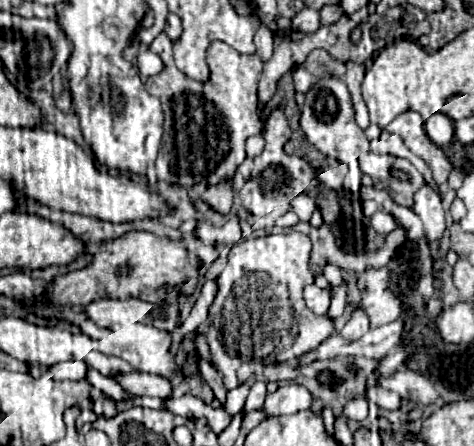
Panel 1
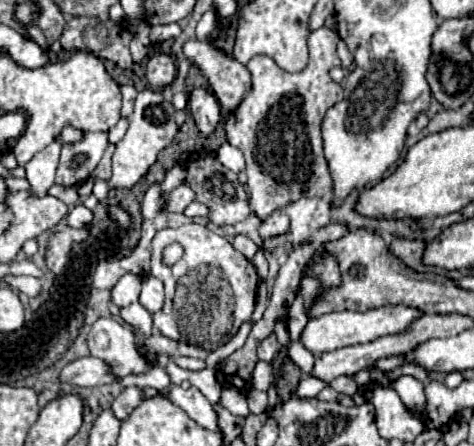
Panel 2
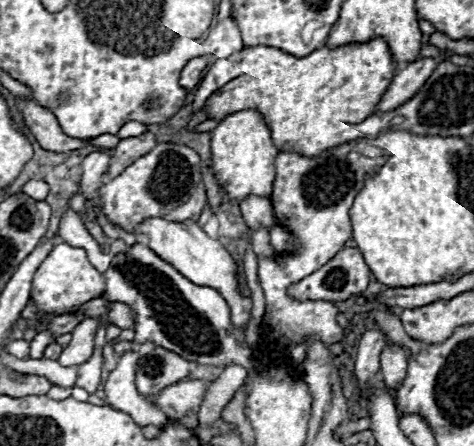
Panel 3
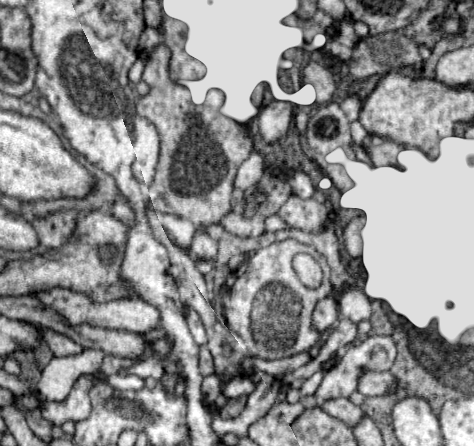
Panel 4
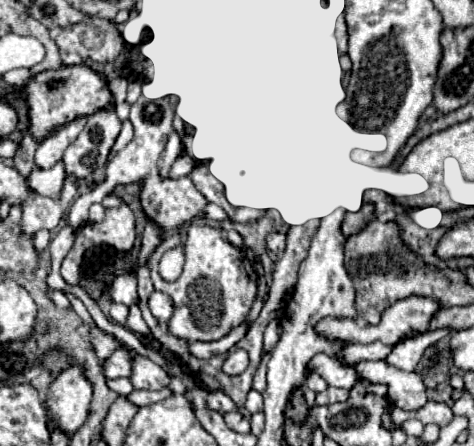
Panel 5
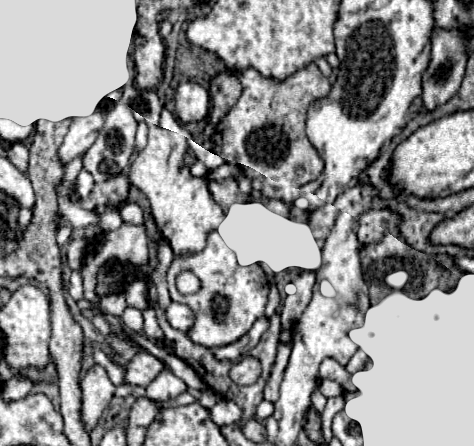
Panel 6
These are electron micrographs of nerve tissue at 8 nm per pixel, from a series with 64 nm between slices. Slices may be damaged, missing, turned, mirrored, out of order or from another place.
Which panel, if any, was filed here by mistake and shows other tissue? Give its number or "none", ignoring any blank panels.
3

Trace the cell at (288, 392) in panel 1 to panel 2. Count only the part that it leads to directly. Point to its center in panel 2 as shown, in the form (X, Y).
(204, 414)

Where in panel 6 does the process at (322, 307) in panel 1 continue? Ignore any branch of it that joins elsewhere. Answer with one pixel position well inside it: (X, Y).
(181, 316)

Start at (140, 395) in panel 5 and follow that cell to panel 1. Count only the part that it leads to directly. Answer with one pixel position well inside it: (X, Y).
(342, 436)

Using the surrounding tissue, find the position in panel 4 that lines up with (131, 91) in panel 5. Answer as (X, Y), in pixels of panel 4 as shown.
(349, 105)

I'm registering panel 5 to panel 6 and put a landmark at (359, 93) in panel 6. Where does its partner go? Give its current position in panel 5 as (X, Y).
(373, 100)

